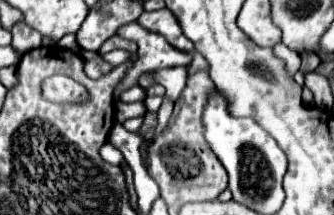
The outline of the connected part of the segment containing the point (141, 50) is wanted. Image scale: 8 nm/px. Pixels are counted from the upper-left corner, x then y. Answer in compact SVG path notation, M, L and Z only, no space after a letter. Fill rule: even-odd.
M138 21L124 25L124 29L118 31L118 35L138 43L138 61L135 61L120 85L116 87L114 91L116 99L122 91L137 85L138 79L143 73L152 72L154 69L166 69L166 67L178 67L178 65L192 63L192 53L180 53L180 49L172 47L158 33L142 29L142 25L138 25Z

